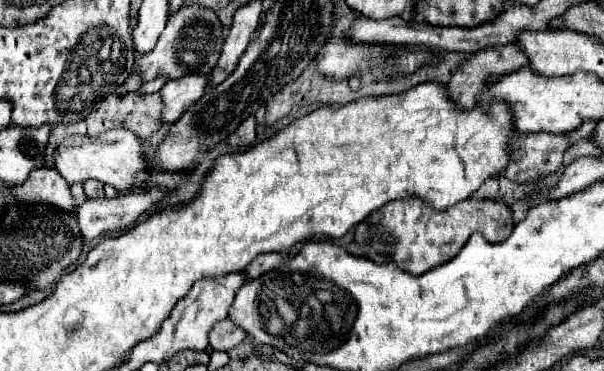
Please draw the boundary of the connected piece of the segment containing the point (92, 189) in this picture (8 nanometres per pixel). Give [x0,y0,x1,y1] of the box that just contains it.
[83,180,105,200]

